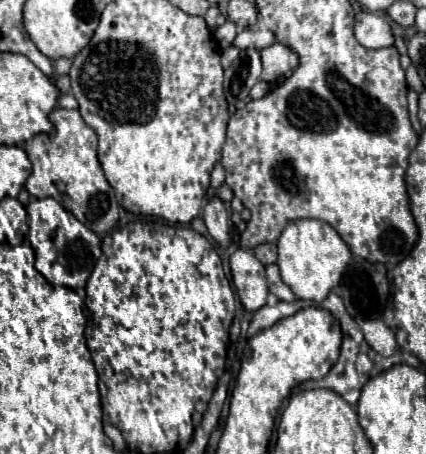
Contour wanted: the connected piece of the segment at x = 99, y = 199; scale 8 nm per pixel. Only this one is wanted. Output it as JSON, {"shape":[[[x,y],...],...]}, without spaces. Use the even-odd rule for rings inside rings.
{"shape":[[[56,108],[50,114],[50,120],[56,126],[56,134],[38,134],[26,142],[24,150],[32,162],[32,174],[26,180],[26,190],[34,198],[54,198],[62,202],[74,218],[90,226],[96,234],[112,230],[118,222],[120,204],[114,196],[112,186],[104,178],[102,166],[96,158],[96,132],[82,120],[78,110]]]}

